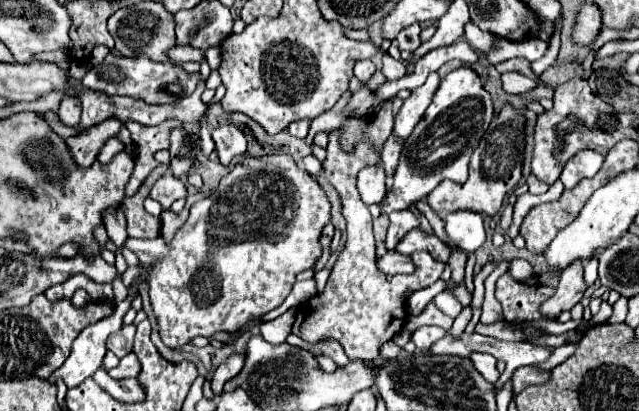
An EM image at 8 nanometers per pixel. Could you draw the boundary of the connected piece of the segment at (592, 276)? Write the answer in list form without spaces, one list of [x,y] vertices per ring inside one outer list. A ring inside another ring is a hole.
[[[596,254],[591,260],[585,260],[584,266],[584,280],[587,288],[592,286],[598,278],[598,255]]]

